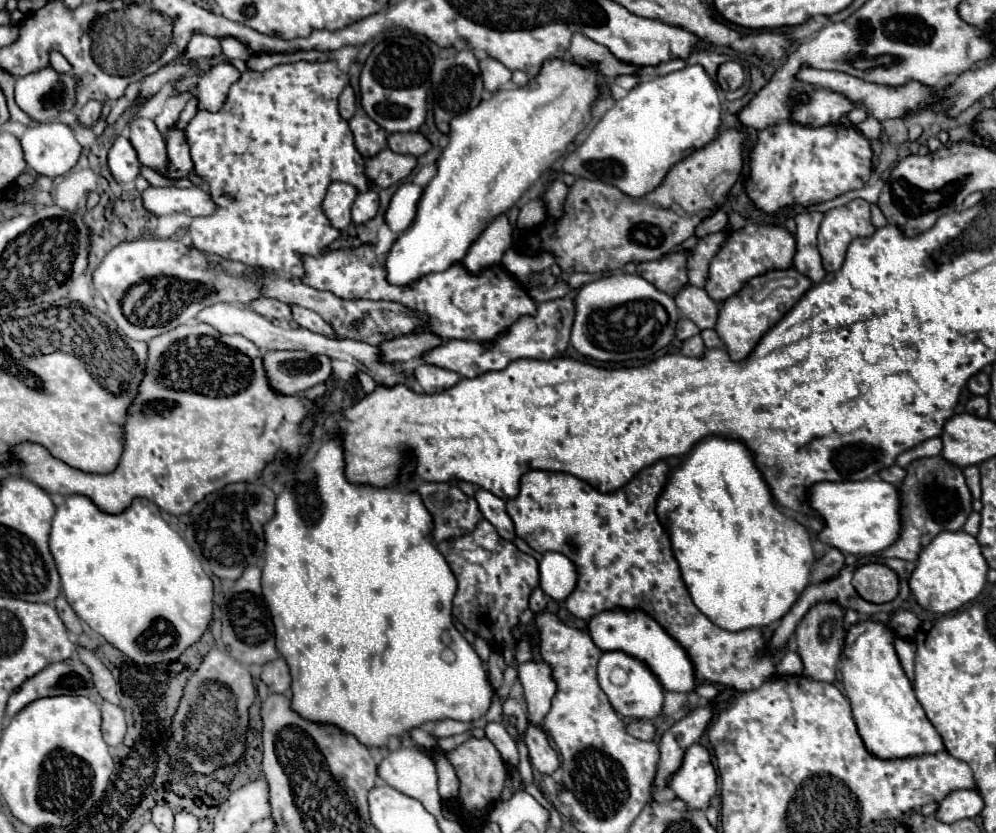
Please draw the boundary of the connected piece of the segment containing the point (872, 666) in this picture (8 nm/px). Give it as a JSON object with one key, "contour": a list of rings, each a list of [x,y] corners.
{"contour":[[[860,620],[846,630],[844,650],[840,656],[840,672],[842,682],[846,686],[846,696],[852,704],[852,714],[858,726],[858,732],[866,744],[866,748],[878,758],[904,758],[904,756],[918,756],[918,754],[934,754],[944,750],[942,738],[936,728],[928,722],[922,704],[918,702],[910,680],[906,678],[900,660],[894,648],[894,630],[890,630],[888,622],[876,620]]]}

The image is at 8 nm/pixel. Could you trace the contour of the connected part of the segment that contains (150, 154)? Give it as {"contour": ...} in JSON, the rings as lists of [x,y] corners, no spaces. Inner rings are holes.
{"contour":[[[136,118],[132,122],[132,146],[138,152],[142,166],[166,174],[170,160],[166,158],[166,144],[152,120]]]}

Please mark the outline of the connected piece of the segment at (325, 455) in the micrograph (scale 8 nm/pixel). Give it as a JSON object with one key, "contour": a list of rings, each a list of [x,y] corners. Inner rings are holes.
{"contour":[[[340,438],[326,440],[312,462],[308,462],[276,498],[276,516],[264,526],[266,532],[266,566],[262,568],[262,594],[270,606],[270,616],[276,628],[276,646],[290,666],[292,674],[292,710],[310,722],[326,722],[330,726],[342,726],[346,734],[354,734],[358,742],[370,748],[386,748],[390,738],[404,738],[412,728],[436,720],[460,720],[474,722],[482,718],[492,702],[494,688],[488,684],[486,670],[474,648],[454,628],[452,600],[456,594],[456,576],[452,574],[444,556],[432,544],[432,518],[422,500],[414,492],[404,492],[410,480],[410,468],[404,468],[394,488],[374,488],[350,484],[344,476],[344,456]]]}

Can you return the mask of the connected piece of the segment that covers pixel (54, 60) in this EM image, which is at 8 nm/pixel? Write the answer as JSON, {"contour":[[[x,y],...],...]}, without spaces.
{"contour":[[[56,50],[50,52],[50,64],[52,64],[52,68],[56,68],[58,72],[72,72],[72,66],[68,64],[68,60],[66,60],[60,52],[56,52]]]}

